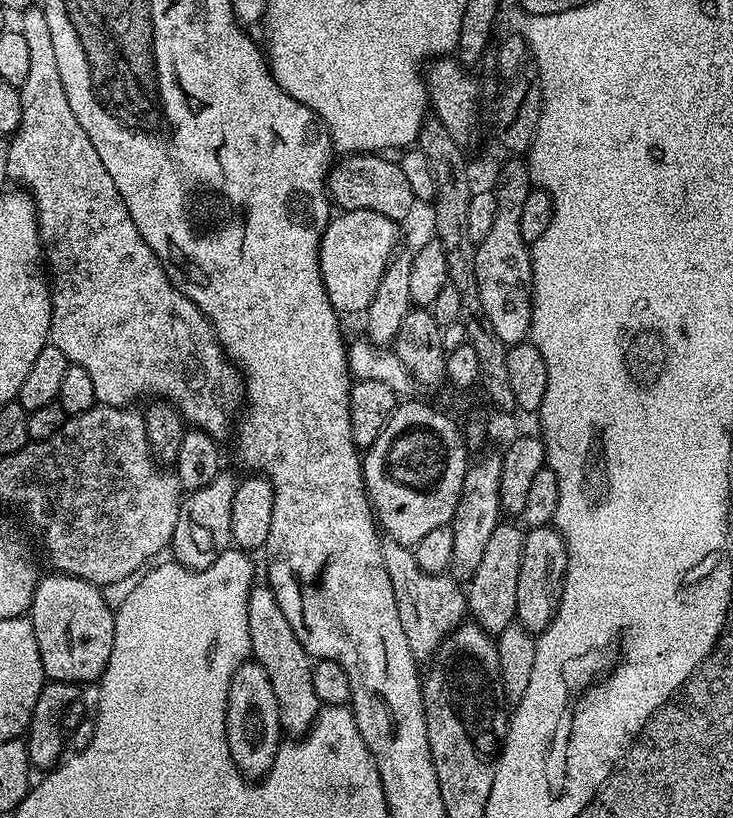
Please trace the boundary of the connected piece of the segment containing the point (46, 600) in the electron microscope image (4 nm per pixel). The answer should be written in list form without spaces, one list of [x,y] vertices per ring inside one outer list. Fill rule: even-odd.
[[[67,574],[41,575],[36,581],[36,589],[32,595],[30,619],[33,624],[34,637],[37,639],[38,653],[41,654],[45,677],[49,681],[86,685],[87,680],[99,681],[100,675],[106,670],[106,662],[110,662],[110,650],[114,650],[114,622],[116,617],[113,609],[108,609],[99,587],[86,582],[77,576]]]

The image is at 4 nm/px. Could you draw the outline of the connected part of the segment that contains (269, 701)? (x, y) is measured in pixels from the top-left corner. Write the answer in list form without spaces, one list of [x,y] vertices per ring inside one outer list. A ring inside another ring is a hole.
[[[249,662],[234,670],[234,678],[230,680],[224,721],[230,758],[237,773],[252,782],[263,780],[270,766],[274,766],[274,758],[282,743],[282,729],[278,714],[278,698],[274,698],[270,678],[266,678],[266,670],[262,670],[260,664]]]

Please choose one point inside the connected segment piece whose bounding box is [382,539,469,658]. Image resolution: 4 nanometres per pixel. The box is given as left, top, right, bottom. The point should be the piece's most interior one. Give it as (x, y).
(430, 607)

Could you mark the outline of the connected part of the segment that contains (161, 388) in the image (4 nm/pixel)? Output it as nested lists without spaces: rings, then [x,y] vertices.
[[[33,6],[23,9],[24,16],[18,24],[18,31],[26,38],[26,43],[30,45],[30,74],[26,74],[26,82],[19,85],[20,105],[22,106],[22,118],[20,125],[15,132],[11,133],[8,140],[8,178],[9,181],[21,180],[27,191],[30,193],[33,202],[36,204],[36,221],[40,227],[40,242],[43,248],[42,256],[50,269],[50,291],[52,294],[52,317],[50,318],[50,330],[48,331],[50,343],[58,346],[62,354],[66,354],[69,364],[82,366],[90,374],[94,381],[94,394],[100,404],[108,404],[111,408],[123,408],[135,405],[136,400],[143,396],[147,398],[163,398],[173,405],[183,416],[193,429],[208,432],[218,442],[229,439],[234,425],[242,412],[242,405],[245,403],[244,377],[240,375],[239,368],[232,363],[224,354],[224,349],[220,347],[220,342],[216,338],[216,331],[212,329],[212,324],[170,282],[170,278],[164,273],[164,268],[160,260],[150,250],[150,246],[144,244],[144,240],[138,234],[138,226],[134,226],[134,218],[126,210],[126,202],[118,194],[118,186],[114,186],[114,178],[106,174],[106,166],[102,166],[102,158],[98,158],[98,150],[90,146],[90,138],[86,138],[86,130],[78,126],[78,118],[74,118],[74,110],[70,110],[70,102],[66,98],[66,90],[62,86],[62,74],[58,74],[58,58],[54,55],[54,42],[50,42],[50,26],[46,26],[46,14],[43,7]]]

